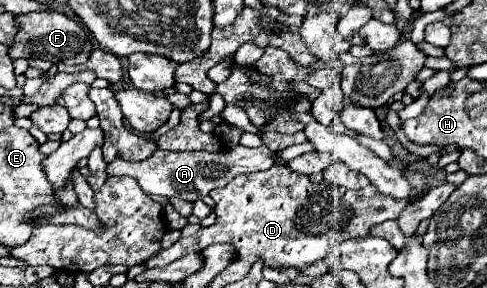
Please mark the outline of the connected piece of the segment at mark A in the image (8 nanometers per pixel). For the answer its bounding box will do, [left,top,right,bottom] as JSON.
[108,145,274,201]

